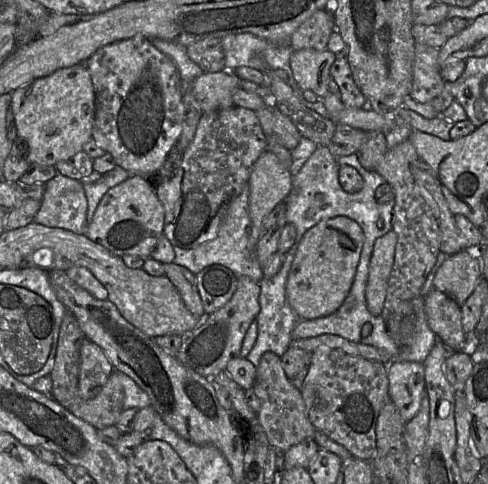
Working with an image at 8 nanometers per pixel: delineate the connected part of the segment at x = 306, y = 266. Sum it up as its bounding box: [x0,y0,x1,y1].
[286,216,364,320]

